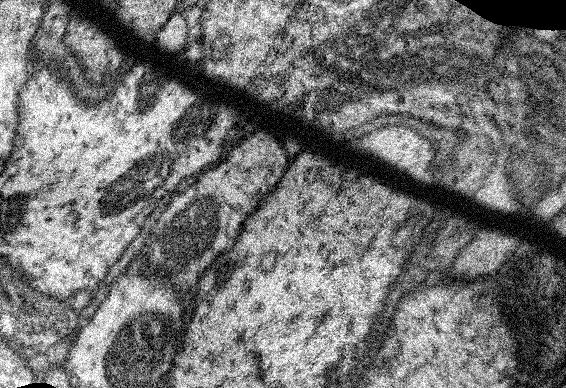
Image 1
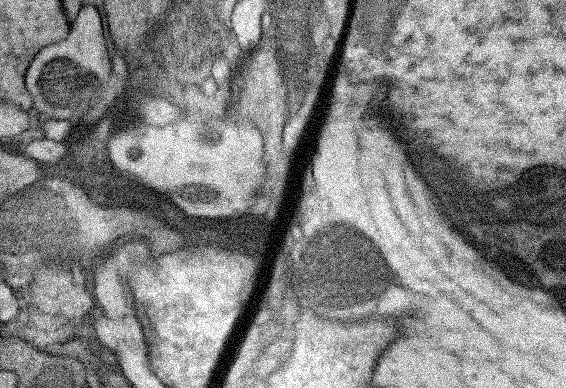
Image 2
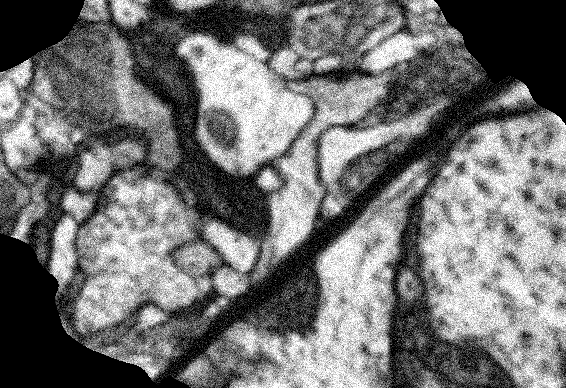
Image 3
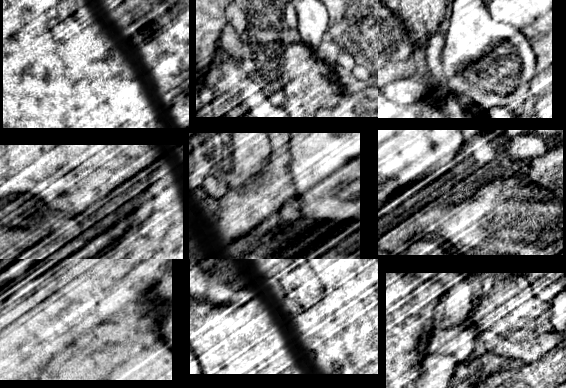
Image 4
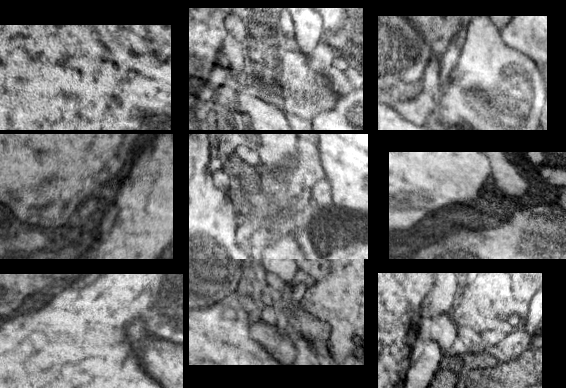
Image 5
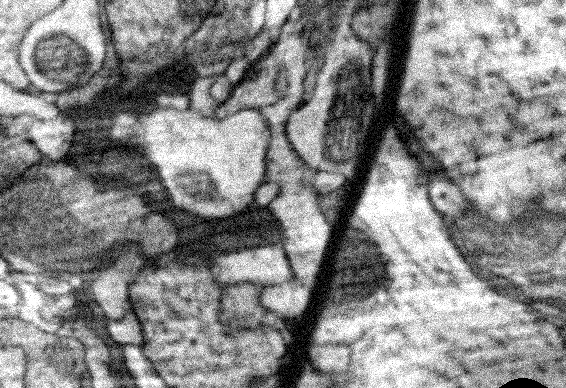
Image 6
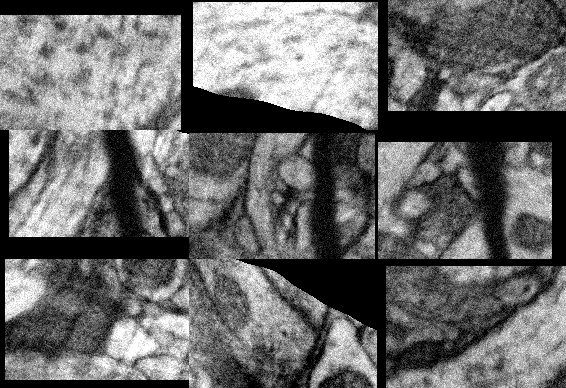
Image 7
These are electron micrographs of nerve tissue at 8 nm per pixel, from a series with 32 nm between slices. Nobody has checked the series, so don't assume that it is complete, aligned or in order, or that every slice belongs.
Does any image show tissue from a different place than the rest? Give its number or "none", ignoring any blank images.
1

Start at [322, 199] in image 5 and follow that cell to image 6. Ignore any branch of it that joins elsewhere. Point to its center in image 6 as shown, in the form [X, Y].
[267, 190]

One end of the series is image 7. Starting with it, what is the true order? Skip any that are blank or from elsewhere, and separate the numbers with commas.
7, 6, 3, 2, 4, 5

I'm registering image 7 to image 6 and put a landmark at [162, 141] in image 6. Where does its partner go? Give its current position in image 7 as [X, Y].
[23, 300]

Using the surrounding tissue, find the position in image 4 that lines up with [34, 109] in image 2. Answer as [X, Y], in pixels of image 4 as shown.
[526, 94]

